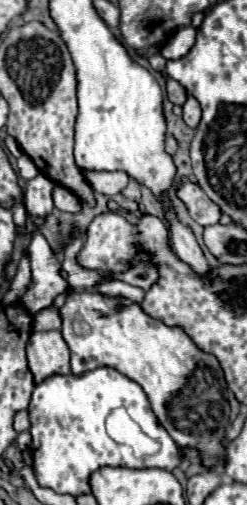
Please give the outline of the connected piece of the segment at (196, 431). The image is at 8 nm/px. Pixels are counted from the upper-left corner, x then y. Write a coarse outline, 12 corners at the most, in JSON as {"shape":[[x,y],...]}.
{"shape":[[29,243],[35,315],[59,307],[71,371],[139,383],[179,447],[217,465],[231,413],[217,359],[135,301],[73,289]]}

